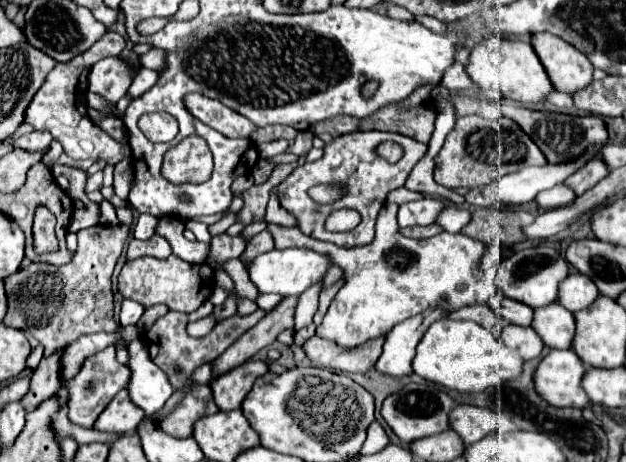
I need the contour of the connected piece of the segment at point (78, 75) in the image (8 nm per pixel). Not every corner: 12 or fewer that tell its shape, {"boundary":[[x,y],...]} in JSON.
{"boundary":[[108,31],[86,53],[56,63],[24,125],[50,131],[72,159],[130,157],[88,117],[90,67],[120,55]]}

